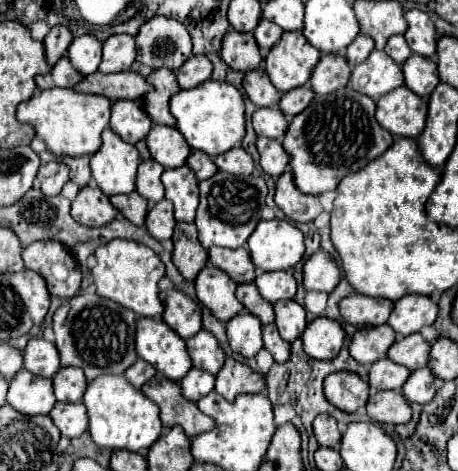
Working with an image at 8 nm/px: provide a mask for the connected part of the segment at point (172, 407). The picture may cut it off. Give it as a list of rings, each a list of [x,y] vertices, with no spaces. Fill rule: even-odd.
[[[156,374],[148,384],[144,384],[142,392],[158,404],[160,420],[166,428],[182,426],[186,436],[194,438],[202,432],[210,432],[216,426],[210,416],[198,410],[196,402],[188,402],[182,396],[180,384],[168,380],[166,376]]]

